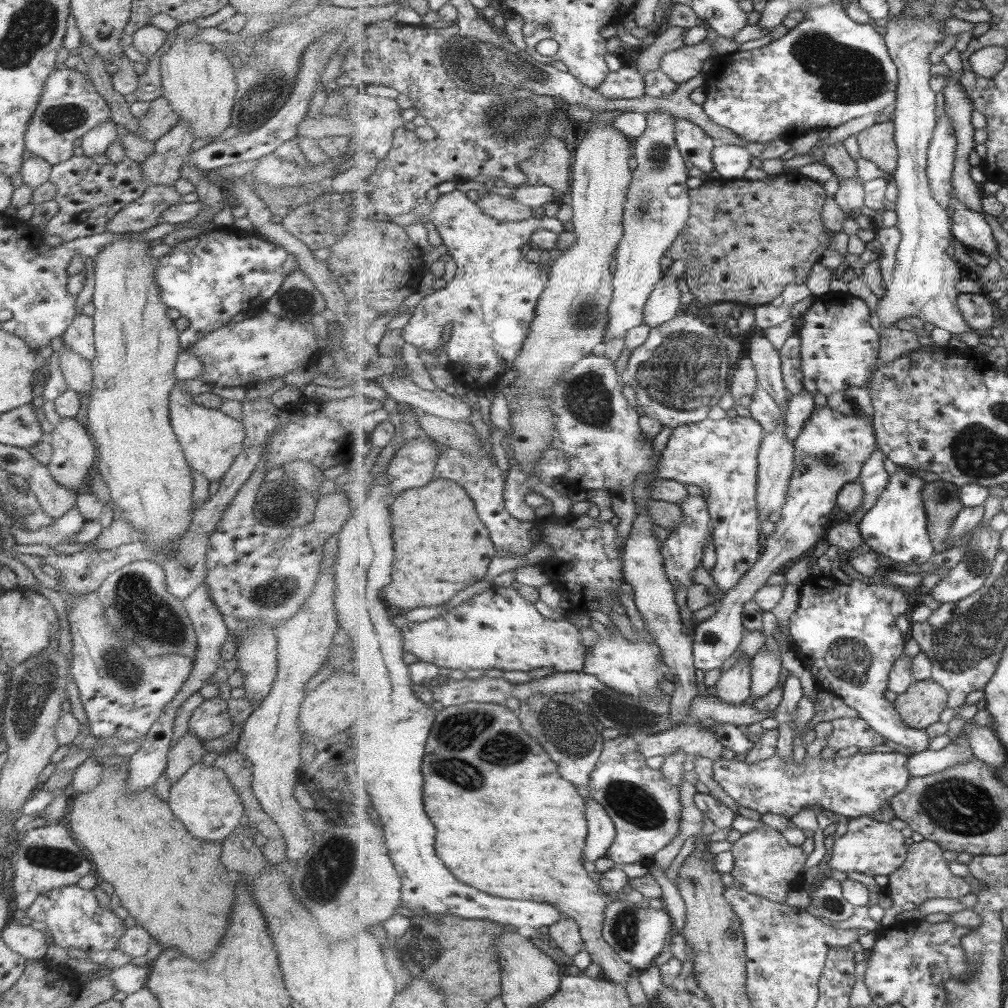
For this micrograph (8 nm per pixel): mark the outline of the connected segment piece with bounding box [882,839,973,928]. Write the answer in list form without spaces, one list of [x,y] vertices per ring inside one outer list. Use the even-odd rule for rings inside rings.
[[[927,839],[909,845],[905,864],[892,872],[888,878],[889,883],[885,891],[893,900],[893,906],[885,911],[885,916],[882,919],[883,928],[891,927],[899,922],[895,919],[897,913],[920,908],[927,900],[932,898],[961,898],[961,896],[967,896],[973,892],[965,877],[960,877],[951,870],[950,862],[945,860],[942,846]]]

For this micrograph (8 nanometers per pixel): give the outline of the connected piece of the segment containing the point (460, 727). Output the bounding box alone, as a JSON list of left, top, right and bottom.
[422,702,637,988]

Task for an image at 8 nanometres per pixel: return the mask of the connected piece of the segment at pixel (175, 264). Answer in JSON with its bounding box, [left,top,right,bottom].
[155,231,299,350]

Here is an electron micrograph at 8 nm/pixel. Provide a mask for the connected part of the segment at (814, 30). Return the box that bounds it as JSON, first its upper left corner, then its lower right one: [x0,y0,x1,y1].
[701,3,900,145]

